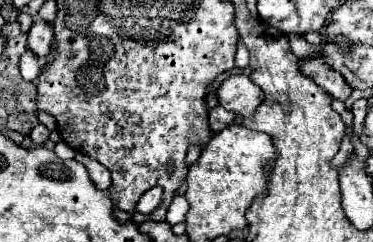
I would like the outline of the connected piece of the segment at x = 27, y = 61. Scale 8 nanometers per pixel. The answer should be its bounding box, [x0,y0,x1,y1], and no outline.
[20,51,40,81]

